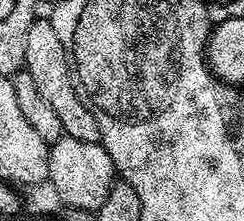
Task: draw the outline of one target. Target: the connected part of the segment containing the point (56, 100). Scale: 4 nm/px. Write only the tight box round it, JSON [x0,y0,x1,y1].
[26,16,101,143]

